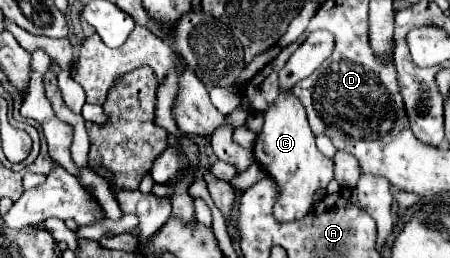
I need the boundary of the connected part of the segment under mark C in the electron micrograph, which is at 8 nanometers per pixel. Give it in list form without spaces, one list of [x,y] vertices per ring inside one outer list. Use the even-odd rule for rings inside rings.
[[[282,91],[280,99],[276,99],[264,111],[264,127],[256,141],[262,147],[266,159],[260,159],[266,173],[278,185],[278,201],[274,205],[274,215],[278,221],[296,221],[302,219],[314,203],[314,193],[326,187],[334,178],[334,163],[330,157],[322,155],[314,143],[314,135],[310,131],[306,111],[292,91]]]

